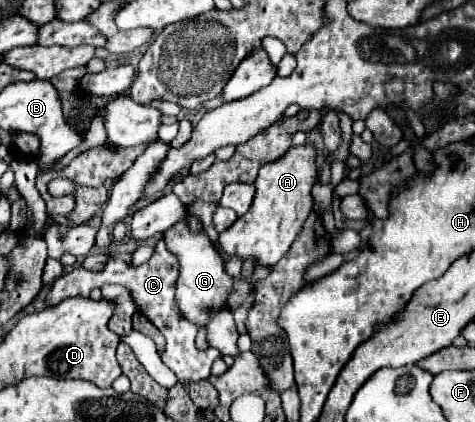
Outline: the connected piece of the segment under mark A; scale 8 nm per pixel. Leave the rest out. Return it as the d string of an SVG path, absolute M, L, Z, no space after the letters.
M302 144L292 146L282 158L268 162L260 168L256 178L256 196L246 216L240 216L230 230L220 234L220 252L226 256L250 258L262 266L274 266L292 246L294 238L302 230L304 220L312 212L312 186L316 184L316 146Z

